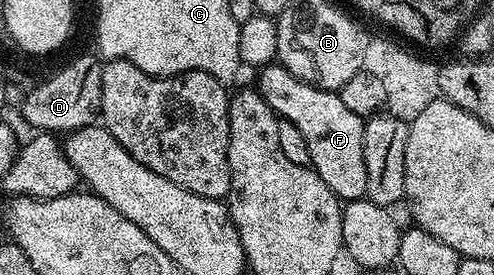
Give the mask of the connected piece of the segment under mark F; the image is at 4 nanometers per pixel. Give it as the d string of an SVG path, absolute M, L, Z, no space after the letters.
M279 62L259 69L258 76L258 91L276 111L277 117L294 122L294 126L302 130L302 138L306 138L306 146L310 150L310 166L319 174L322 182L326 182L326 186L330 186L332 193L339 196L341 201L365 199L368 187L364 157L364 120L342 103L340 95L294 78L294 74L290 74L290 70L283 68Z

